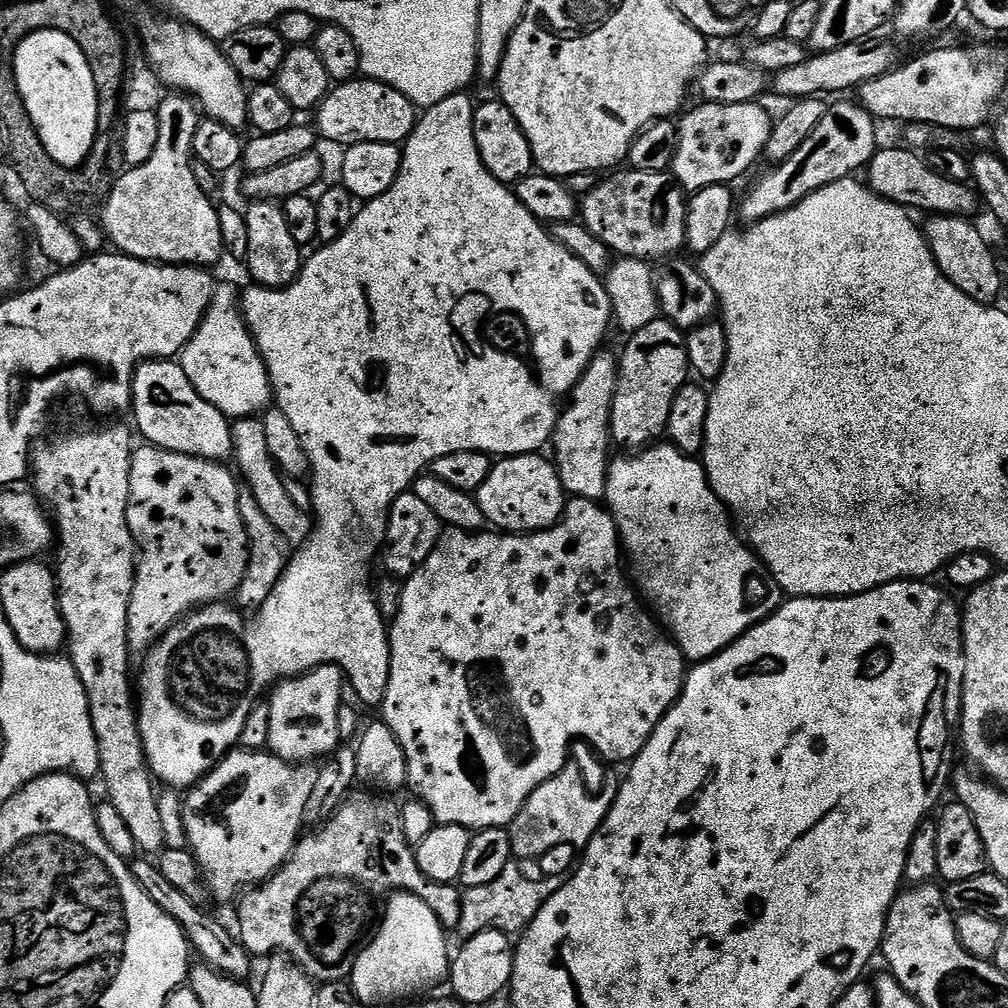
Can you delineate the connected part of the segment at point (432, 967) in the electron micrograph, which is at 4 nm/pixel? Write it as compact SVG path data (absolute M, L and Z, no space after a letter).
M393 892L383 905L379 924L380 929L371 933L372 941L370 936L356 952L352 967L350 987L352 995L361 1005L411 1001L421 994L431 993L428 991L435 984L443 980L445 983L450 972L450 951L448 940L444 937L446 929L421 896L415 896L412 892Z

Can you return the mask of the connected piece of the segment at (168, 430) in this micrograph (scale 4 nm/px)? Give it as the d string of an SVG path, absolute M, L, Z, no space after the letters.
M175 359L145 360L136 367L136 373L132 379L132 406L131 415L136 415L136 424L140 432L145 436L147 443L153 448L165 448L178 454L187 456L201 456L203 460L215 460L223 462L232 456L232 424L229 417L222 414L186 378L186 370Z

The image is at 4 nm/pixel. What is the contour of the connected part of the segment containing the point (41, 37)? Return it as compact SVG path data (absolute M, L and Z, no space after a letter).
M42 30L24 37L14 49L15 56L16 85L46 154L50 154L54 165L61 169L79 169L84 161L93 155L92 147L95 146L96 140L98 141L98 122L101 117L96 76L90 70L90 62L86 62L86 54L82 54L82 46L78 46L74 38L58 30Z

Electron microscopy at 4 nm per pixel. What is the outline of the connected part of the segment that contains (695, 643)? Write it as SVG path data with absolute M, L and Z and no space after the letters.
M657 442L635 454L620 455L624 456L618 457L617 460L615 457L608 465L608 482L604 493L607 507L610 509L612 517L615 518L620 531L623 551L630 561L631 571L634 573L635 587L642 593L643 599L650 605L651 611L666 625L667 631L675 639L676 647L684 653L685 657L692 662L708 660L711 656L719 654L722 649L729 648L735 640L739 640L756 624L761 624L767 616L772 615L780 607L782 593L778 582L772 577L772 571L764 565L764 561L746 543L745 537L741 533L740 536L736 533L736 528L732 525L733 517L724 501L719 500L715 490L710 486L708 471L704 469L703 463L697 457L687 456L681 448L677 448L671 442Z

